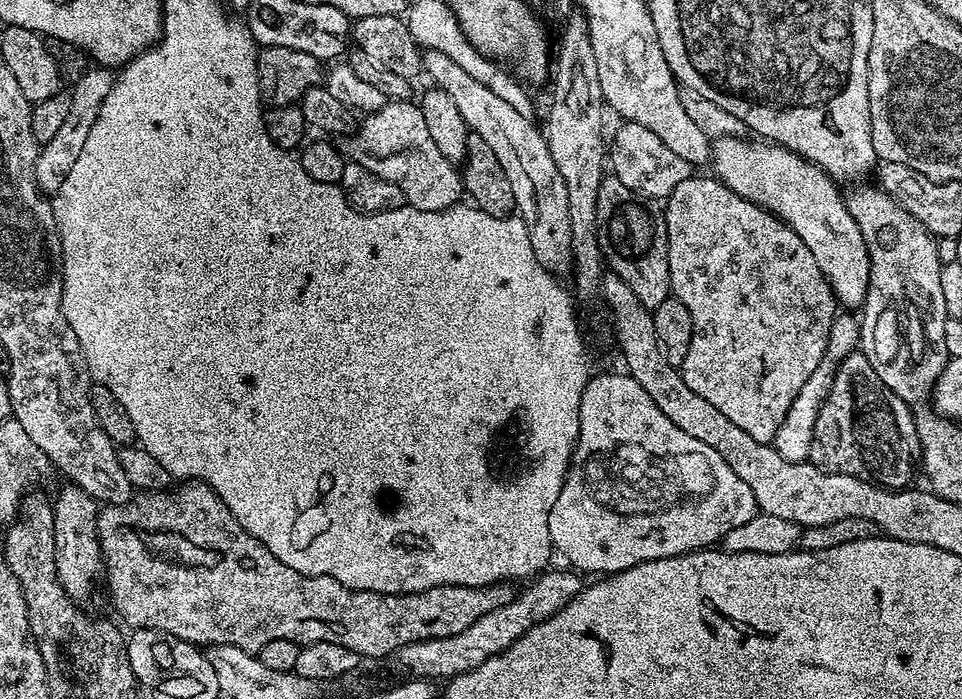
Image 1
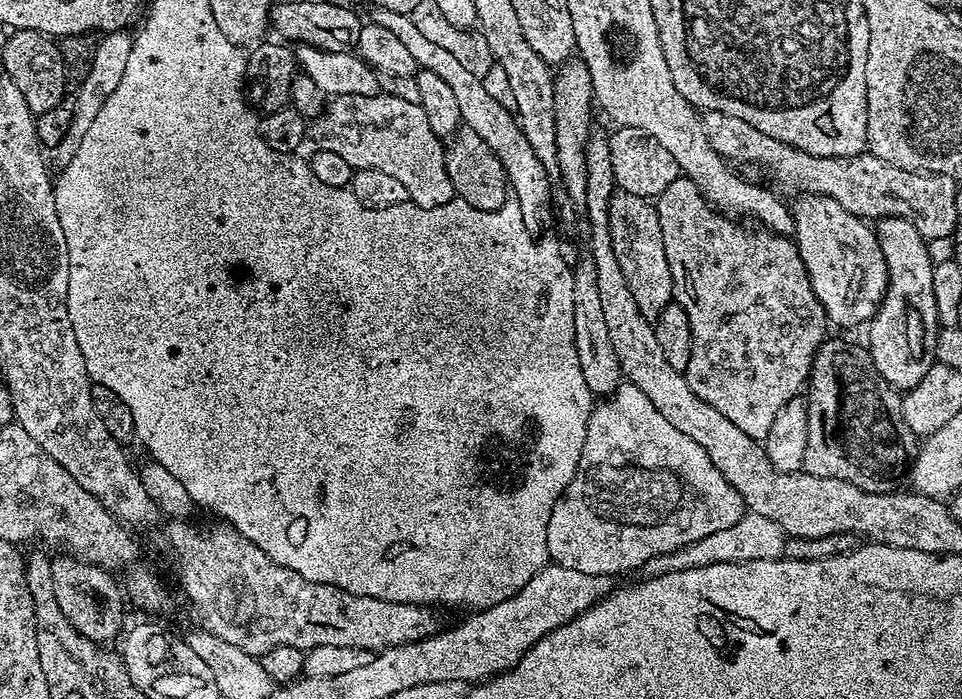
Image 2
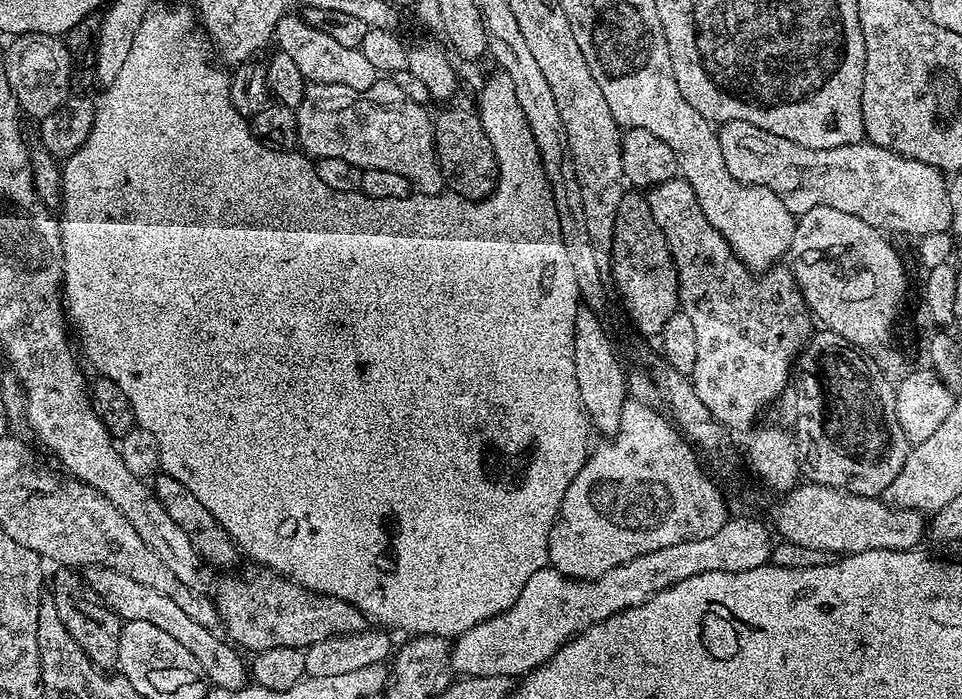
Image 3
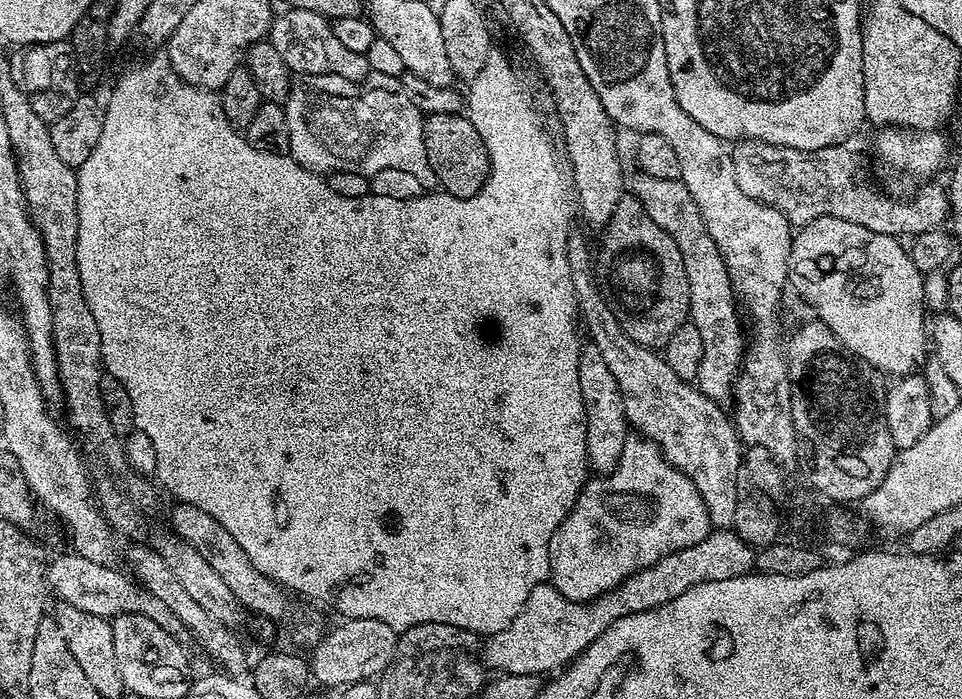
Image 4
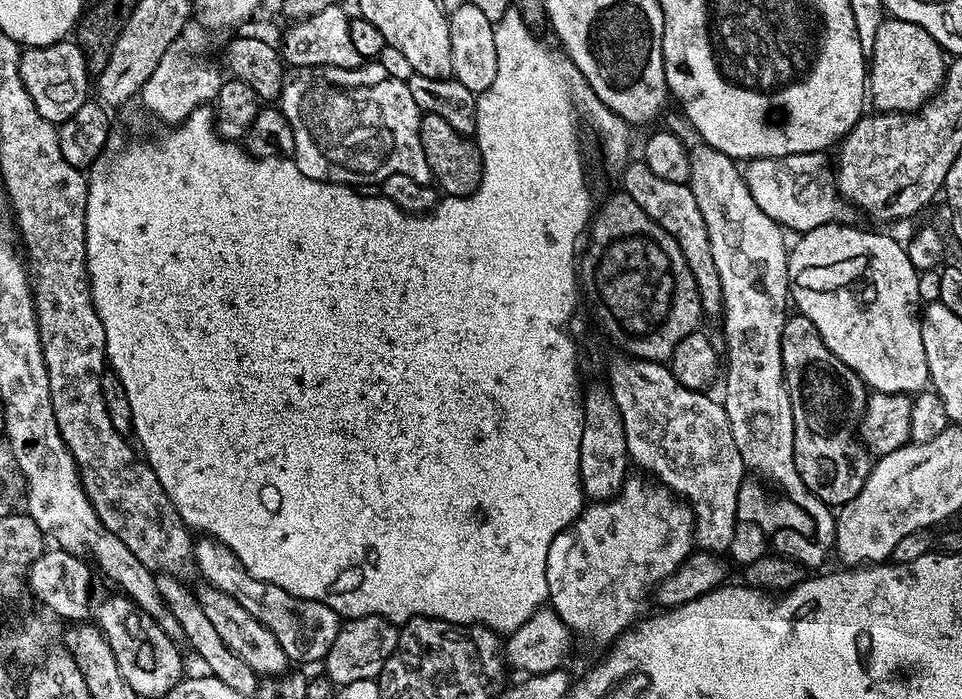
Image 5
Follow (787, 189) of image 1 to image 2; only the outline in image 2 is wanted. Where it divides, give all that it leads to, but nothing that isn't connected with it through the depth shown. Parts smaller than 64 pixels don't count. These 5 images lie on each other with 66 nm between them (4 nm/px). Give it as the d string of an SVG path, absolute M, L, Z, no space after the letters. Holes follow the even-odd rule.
M804 194L797 200L800 201L791 205L792 220L796 223L794 239L814 286L814 294L818 294L818 300L822 302L824 312L833 325L841 324L844 328L852 328L860 323L863 325L876 315L888 292L886 258L878 246L875 231L860 217L842 210L842 206L829 196Z

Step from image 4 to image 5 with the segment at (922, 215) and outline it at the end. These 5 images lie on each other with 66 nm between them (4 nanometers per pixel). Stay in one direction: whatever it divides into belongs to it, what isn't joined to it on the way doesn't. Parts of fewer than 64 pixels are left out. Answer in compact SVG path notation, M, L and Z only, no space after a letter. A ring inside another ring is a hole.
M803 152L789 156L758 156L743 165L744 185L750 190L758 210L785 230L793 228L796 234L814 230L823 224L848 222L853 209L836 190L833 173L824 165L820 152Z

